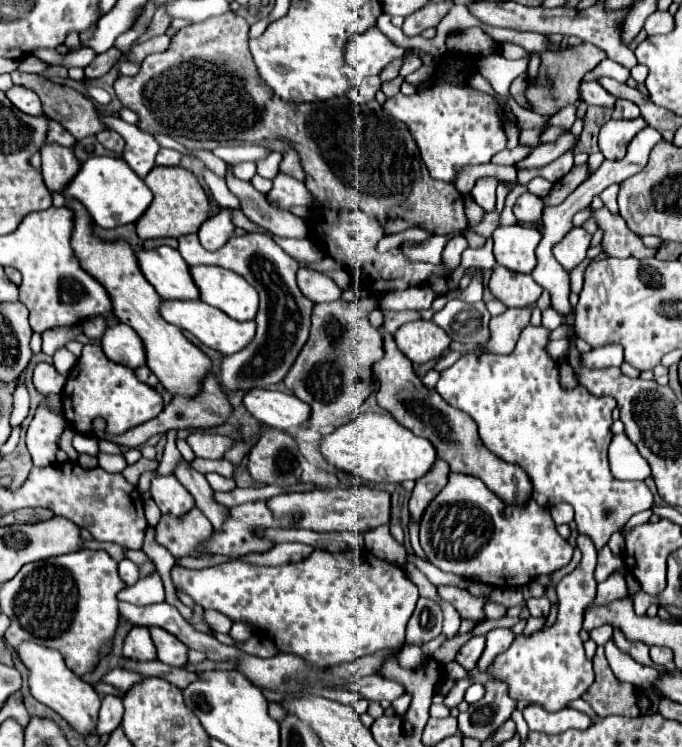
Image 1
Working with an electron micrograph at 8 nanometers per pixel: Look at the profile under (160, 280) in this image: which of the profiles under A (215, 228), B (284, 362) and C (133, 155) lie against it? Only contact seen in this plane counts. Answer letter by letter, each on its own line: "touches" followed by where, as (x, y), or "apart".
A: apart
B: touches (183, 257)
C: apart

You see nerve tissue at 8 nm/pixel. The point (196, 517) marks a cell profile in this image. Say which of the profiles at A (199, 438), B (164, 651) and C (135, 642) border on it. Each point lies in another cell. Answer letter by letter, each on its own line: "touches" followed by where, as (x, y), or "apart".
A: apart
B: apart
C: apart

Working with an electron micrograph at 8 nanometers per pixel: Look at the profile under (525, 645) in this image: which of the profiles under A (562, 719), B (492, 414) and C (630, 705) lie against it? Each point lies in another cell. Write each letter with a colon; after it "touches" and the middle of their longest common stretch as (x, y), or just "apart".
A: touches (538, 703)
B: touches (589, 540)
C: touches (593, 681)

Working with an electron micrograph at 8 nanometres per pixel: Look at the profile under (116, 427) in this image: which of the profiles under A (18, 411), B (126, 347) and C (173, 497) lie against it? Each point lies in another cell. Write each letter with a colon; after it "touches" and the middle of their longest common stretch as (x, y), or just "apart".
A: apart
B: touches (115, 361)
C: apart

